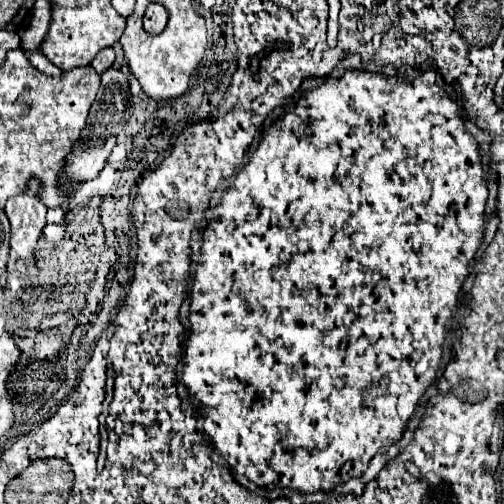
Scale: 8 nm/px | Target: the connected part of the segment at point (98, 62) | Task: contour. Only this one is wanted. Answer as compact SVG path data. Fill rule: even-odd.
M107 48L107 50L99 52L99 56L91 62L91 66L95 68L97 74L103 74L107 68L113 66L113 62L115 62L115 52L113 52L113 48Z

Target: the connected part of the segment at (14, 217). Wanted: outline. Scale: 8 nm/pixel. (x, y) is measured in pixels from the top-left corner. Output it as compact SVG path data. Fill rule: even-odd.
M37 182L29 184L29 192L11 196L5 204L5 214L11 222L11 248L19 258L31 258L47 222L47 208L37 200Z

